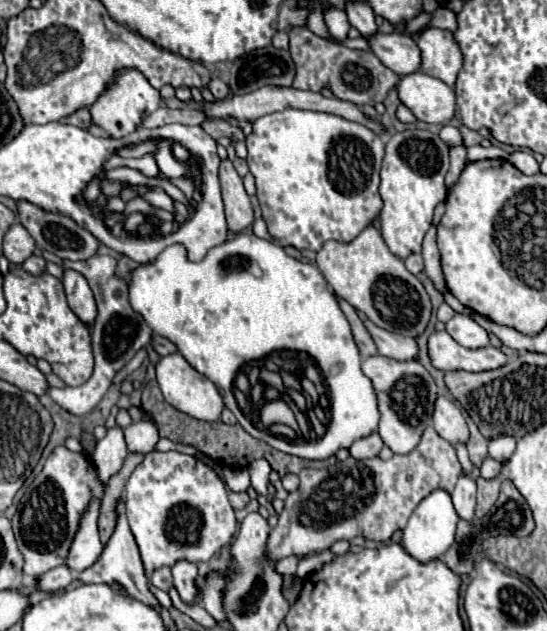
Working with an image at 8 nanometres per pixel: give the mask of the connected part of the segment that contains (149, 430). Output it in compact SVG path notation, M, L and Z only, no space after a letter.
M138 421L128 425L124 429L124 437L126 437L128 451L142 453L142 455L154 451L156 441L160 439L156 425L152 421Z

